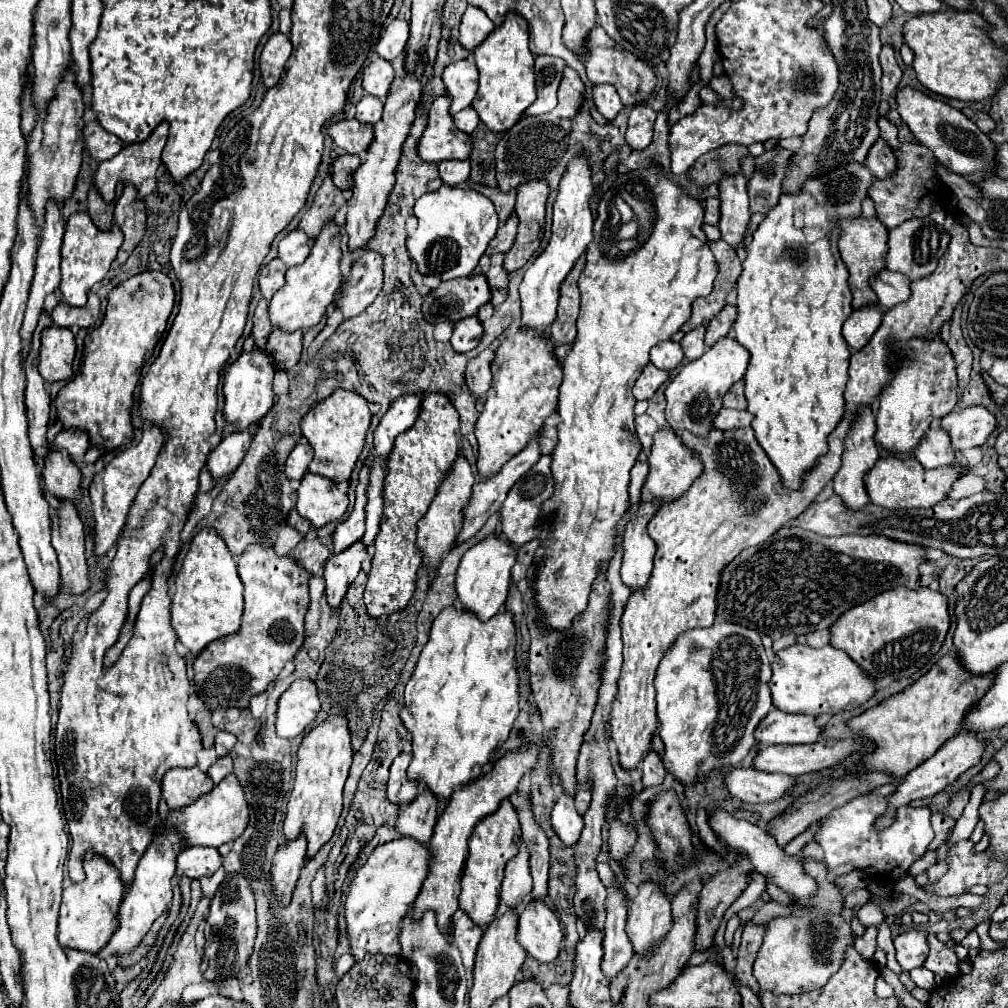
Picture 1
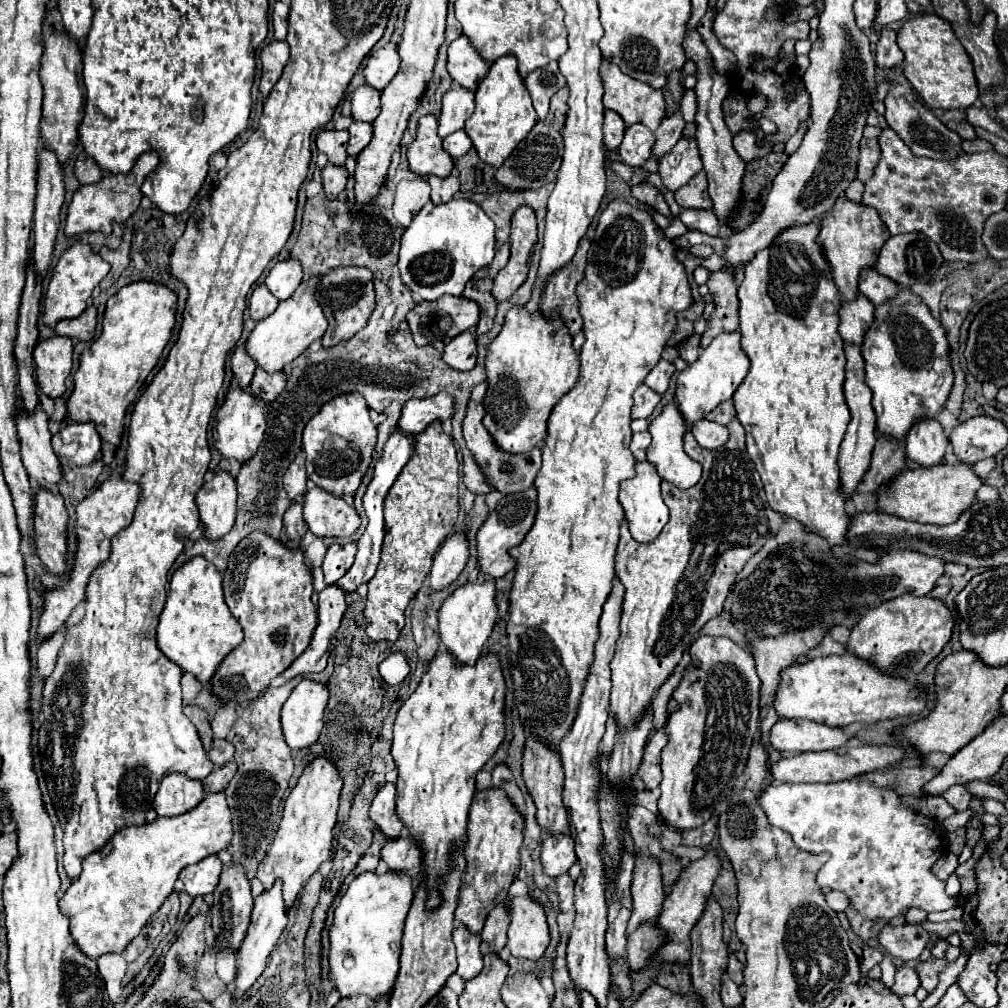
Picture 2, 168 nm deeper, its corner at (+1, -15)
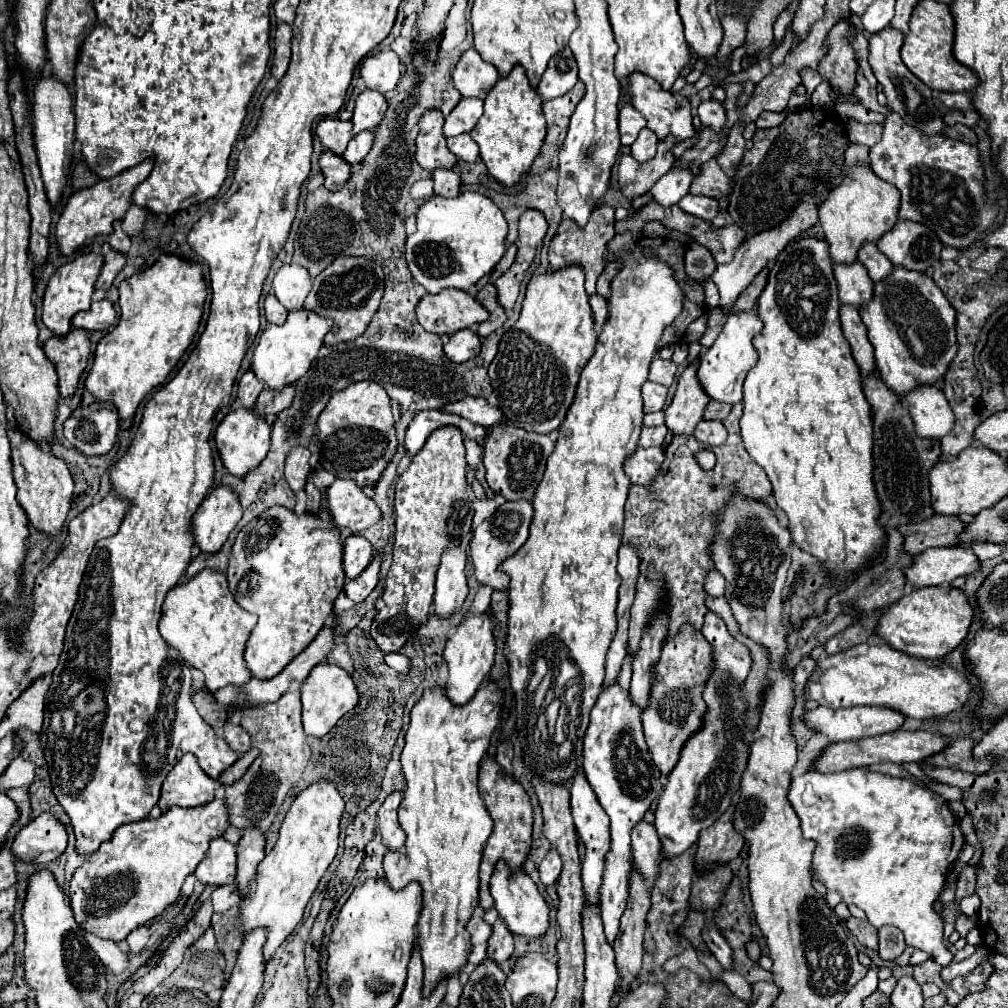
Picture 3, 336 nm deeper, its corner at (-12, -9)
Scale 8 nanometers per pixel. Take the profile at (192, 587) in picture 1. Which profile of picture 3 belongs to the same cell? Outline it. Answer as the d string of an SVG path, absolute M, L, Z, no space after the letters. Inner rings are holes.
M200 570L192 580L174 586L160 618L160 634L168 646L176 648L180 658L206 676L206 688L216 692L228 684L242 686L252 674L244 664L244 646L256 626L256 616L236 604L228 590L226 576L218 570Z

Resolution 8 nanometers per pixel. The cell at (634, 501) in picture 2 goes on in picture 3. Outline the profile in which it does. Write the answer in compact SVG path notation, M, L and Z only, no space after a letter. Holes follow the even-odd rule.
M638 448L624 464L624 472L632 484L650 488L654 478L662 472L664 450L662 448Z

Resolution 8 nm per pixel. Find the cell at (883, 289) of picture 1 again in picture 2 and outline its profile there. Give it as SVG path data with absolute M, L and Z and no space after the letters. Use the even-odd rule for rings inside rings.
M863 268L859 276L859 292L865 294L877 306L897 294L897 284L887 276L881 276L873 268Z

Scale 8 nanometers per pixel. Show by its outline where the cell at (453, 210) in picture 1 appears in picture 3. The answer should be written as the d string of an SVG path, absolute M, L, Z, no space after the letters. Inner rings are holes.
M462 192L456 198L432 196L426 204L420 206L416 214L416 232L410 234L406 240L406 262L414 282L422 284L428 294L438 294L446 288L470 290L470 286L474 286L484 274L488 274L504 256L506 232L508 232L508 226L502 210L484 194Z

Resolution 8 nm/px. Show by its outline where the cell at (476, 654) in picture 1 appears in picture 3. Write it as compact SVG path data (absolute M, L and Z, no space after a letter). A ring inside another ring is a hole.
M488 680L488 682L482 682L482 690L478 690L478 694L474 694L474 698L470 702L466 702L466 706L454 706L454 702L450 702L450 698L446 698L446 690L442 690L442 686L434 686L434 688L428 688L424 690L422 698L414 704L412 712L410 712L410 728L406 732L406 746L402 750L402 770L404 770L404 776L406 776L406 792L404 792L404 800L400 804L400 810L398 810L398 818L400 818L400 826L402 830L406 832L406 852L404 848L402 850L388 850L386 856L383 858L383 870L384 878L388 880L388 884L393 890L400 890L412 882L412 880L418 880L422 884L422 896L424 896L424 906L422 906L422 912L420 912L420 920L418 920L418 946L422 950L422 960L424 960L424 996L428 996L434 986L446 978L446 976L452 976L460 966L466 964L466 958L468 958L468 950L470 950L470 936L466 932L466 922L470 920L472 912L474 912L474 906L478 906L478 886L480 886L480 862L482 862L482 850L484 850L484 844L486 844L486 838L490 838L492 834L492 818L488 816L488 810L478 794L478 770L480 770L480 762L482 758L486 758L486 752L488 752L488 746L490 746L490 740L492 740L492 734L494 730L498 728L500 720L502 720L502 702L504 702L504 692L498 688L498 684L494 680Z

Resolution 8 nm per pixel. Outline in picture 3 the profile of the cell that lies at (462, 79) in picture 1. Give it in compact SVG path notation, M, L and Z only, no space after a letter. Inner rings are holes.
M462 98L446 118L444 136L458 136L470 132L482 116L482 104L484 102L480 98Z

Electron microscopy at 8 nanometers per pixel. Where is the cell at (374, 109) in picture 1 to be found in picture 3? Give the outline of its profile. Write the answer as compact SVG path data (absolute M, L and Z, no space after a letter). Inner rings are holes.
M364 130L362 134L356 134L352 138L352 142L348 144L346 152L344 152L344 160L350 162L350 164L356 164L356 162L362 162L362 158L370 152L370 146L374 144L374 132L372 130Z

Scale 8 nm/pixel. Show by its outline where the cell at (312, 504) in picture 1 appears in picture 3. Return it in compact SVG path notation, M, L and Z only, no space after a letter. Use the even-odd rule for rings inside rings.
M334 480L334 484L326 488L326 502L336 528L348 530L350 534L358 534L380 522L380 508L352 480Z

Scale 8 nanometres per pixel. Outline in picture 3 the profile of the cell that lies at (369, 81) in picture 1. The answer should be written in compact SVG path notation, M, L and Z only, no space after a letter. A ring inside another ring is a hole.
M364 90L356 98L356 108L354 108L354 116L352 116L354 134L358 134L360 130L376 128L386 114L386 106L388 106L388 102L382 94L378 94L376 90Z

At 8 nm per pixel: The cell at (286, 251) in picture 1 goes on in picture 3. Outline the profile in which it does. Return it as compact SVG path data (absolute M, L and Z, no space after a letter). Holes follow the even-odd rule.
M294 262L286 264L276 272L272 290L274 290L276 298L288 310L298 310L298 308L302 308L308 292L312 290L310 272L298 264L294 264Z

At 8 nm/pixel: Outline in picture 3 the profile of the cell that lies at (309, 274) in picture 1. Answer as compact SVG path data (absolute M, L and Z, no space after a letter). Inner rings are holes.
M274 294L266 296L264 314L266 314L266 320L272 322L272 326L266 328L258 340L258 346L256 346L254 358L252 358L252 370L266 386L278 390L286 384L300 380L306 374L306 370L310 368L318 350L322 348L324 336L330 332L332 322L330 322L330 318L322 318L306 308L300 308L300 310L294 310L288 314L288 310L278 302L278 298L274 298Z

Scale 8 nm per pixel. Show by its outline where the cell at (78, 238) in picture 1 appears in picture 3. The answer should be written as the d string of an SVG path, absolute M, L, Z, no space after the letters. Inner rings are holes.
M88 252L82 254L78 258L74 258L70 264L60 266L54 276L48 282L46 294L44 294L44 306L42 306L42 320L44 324L56 334L56 336L66 336L70 332L70 320L76 312L88 310L90 308L90 300L94 294L94 284L100 276L102 270L102 262L104 256L96 254L96 252Z

